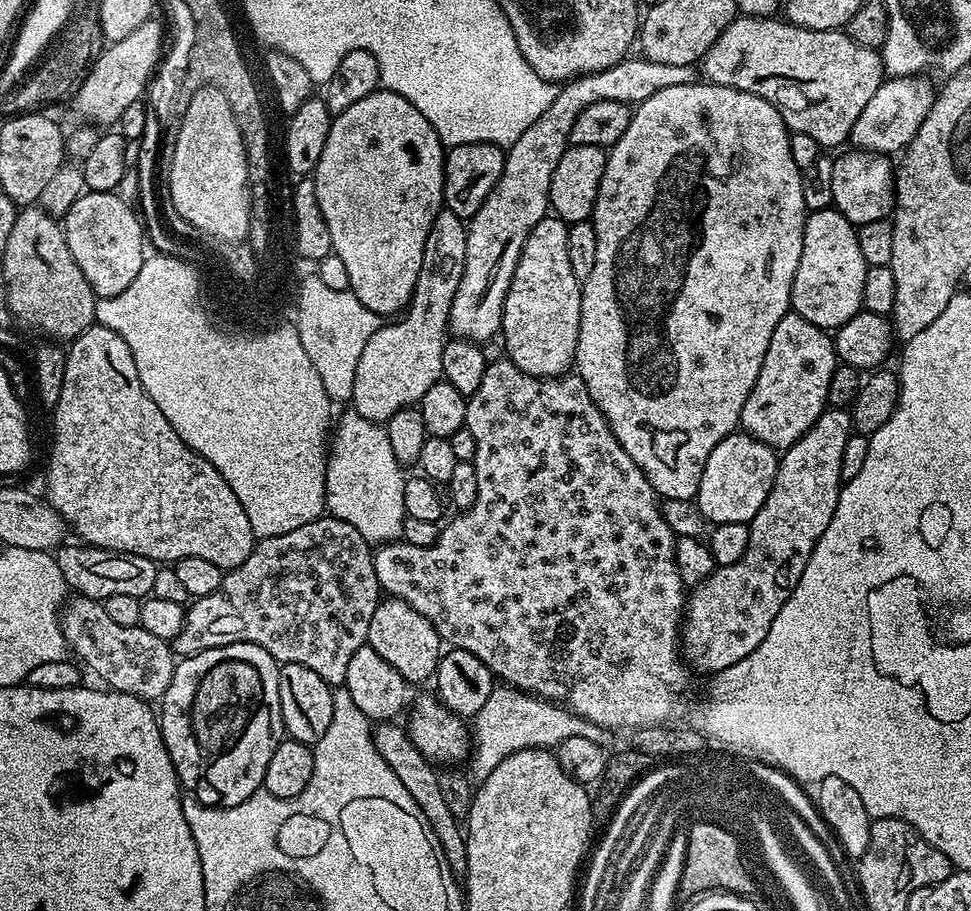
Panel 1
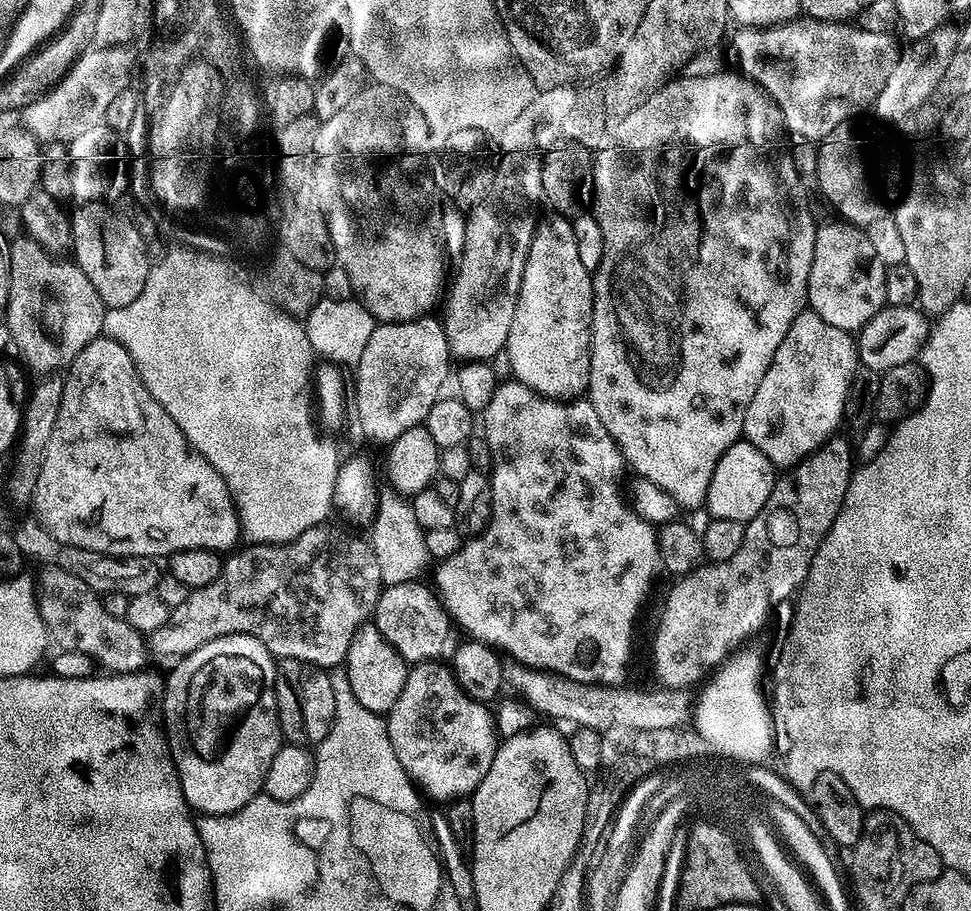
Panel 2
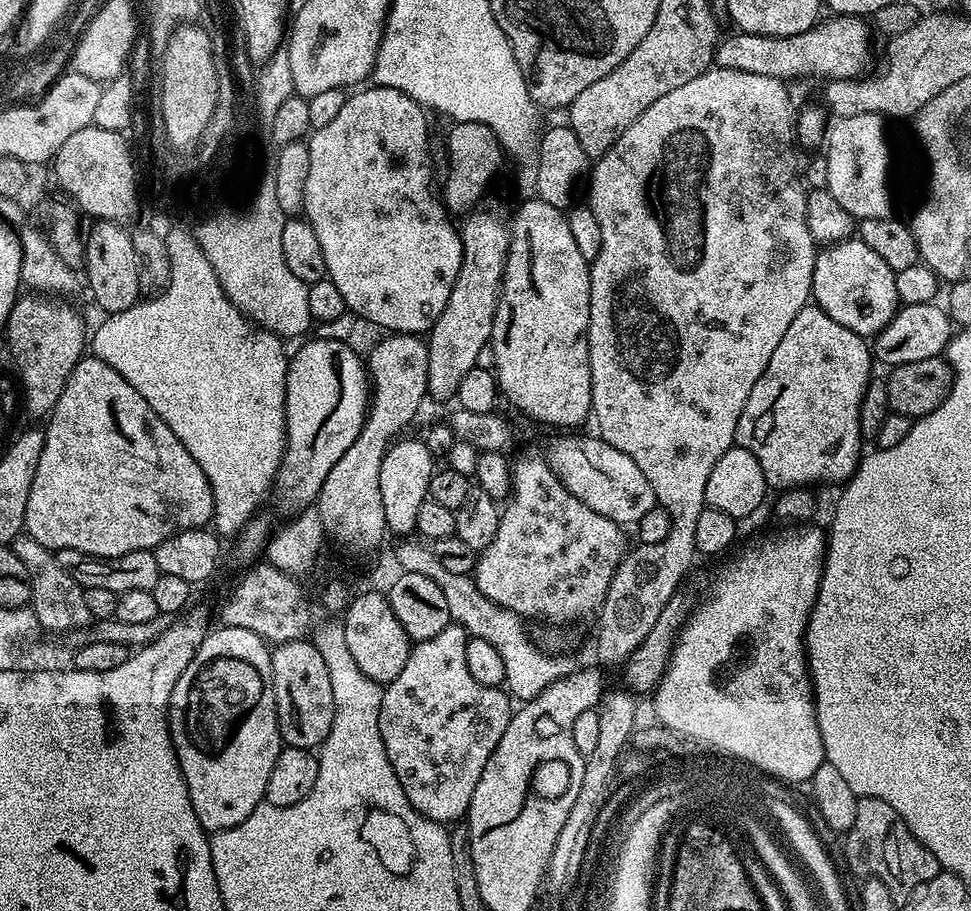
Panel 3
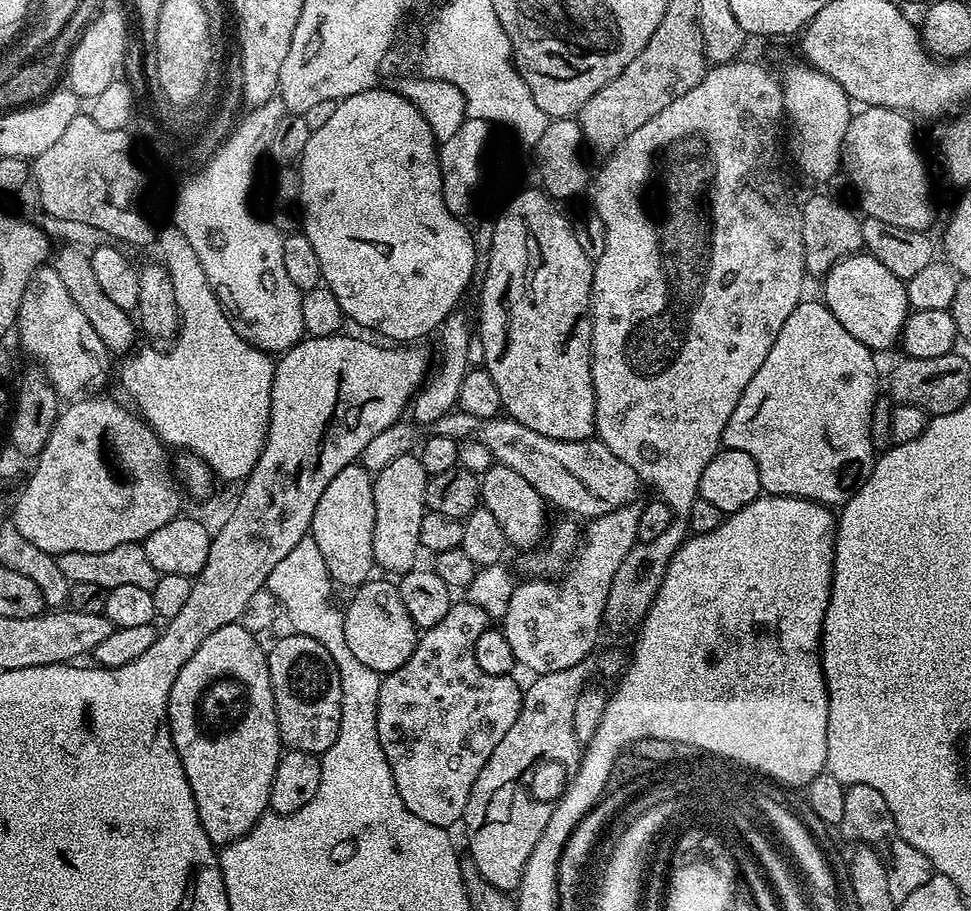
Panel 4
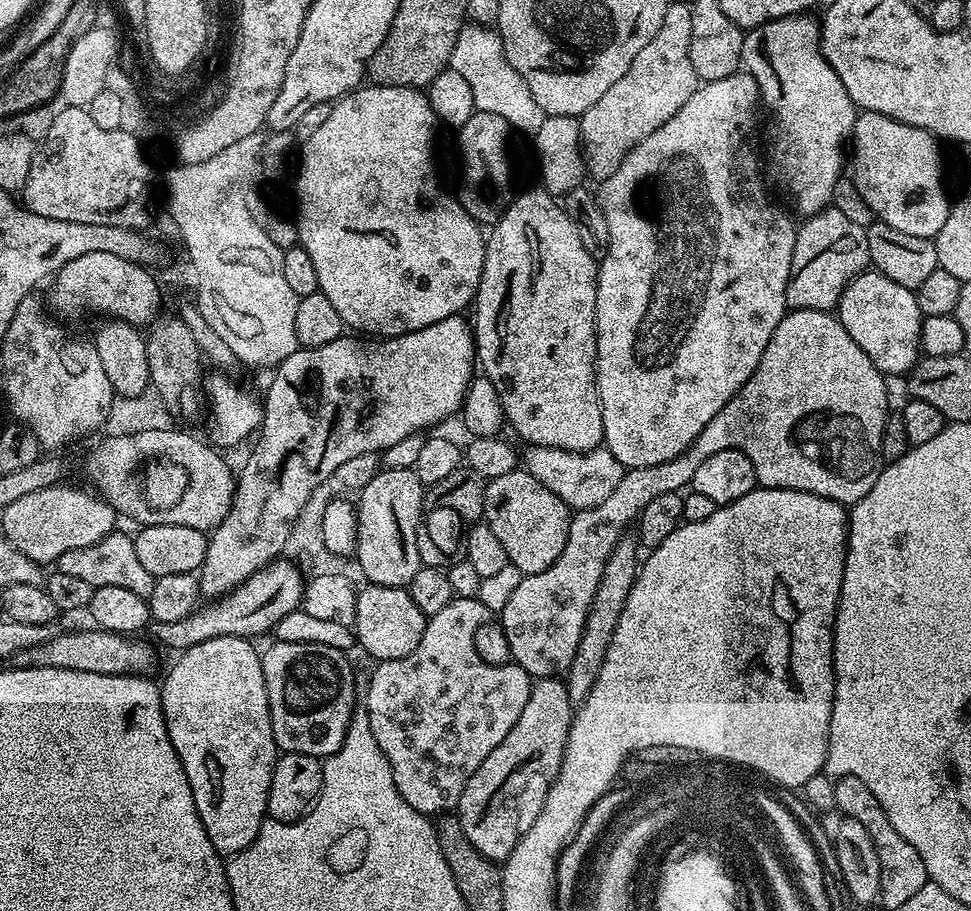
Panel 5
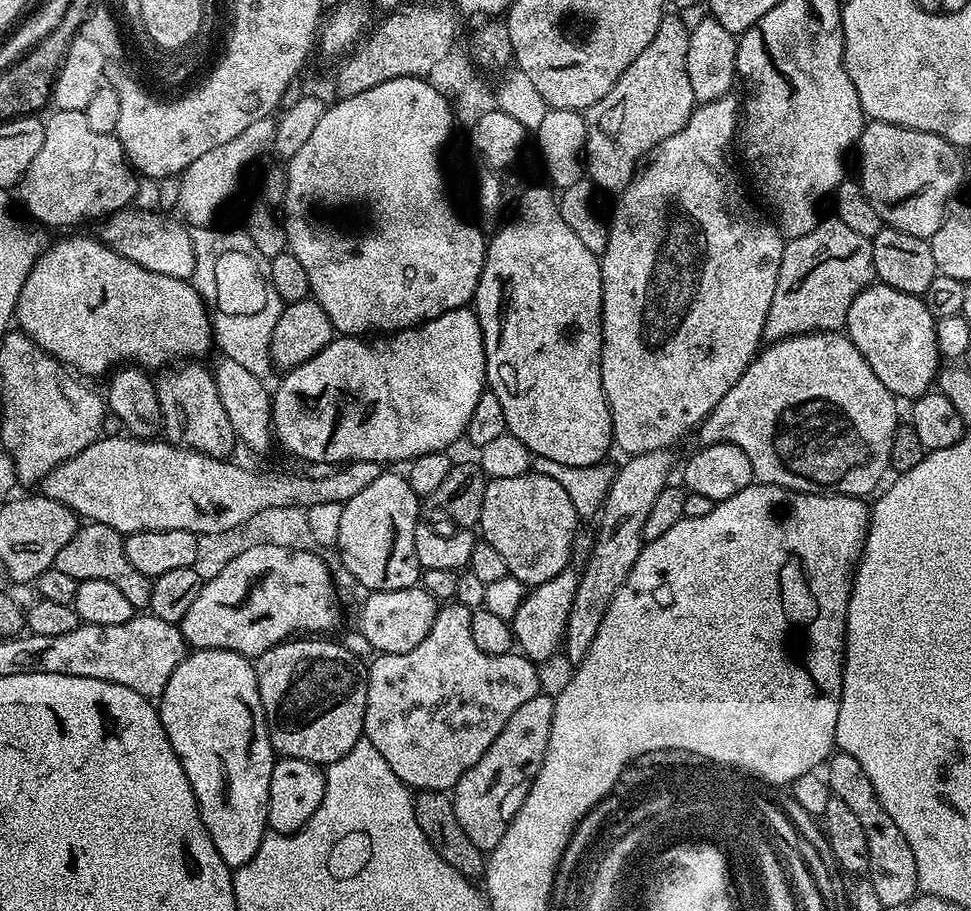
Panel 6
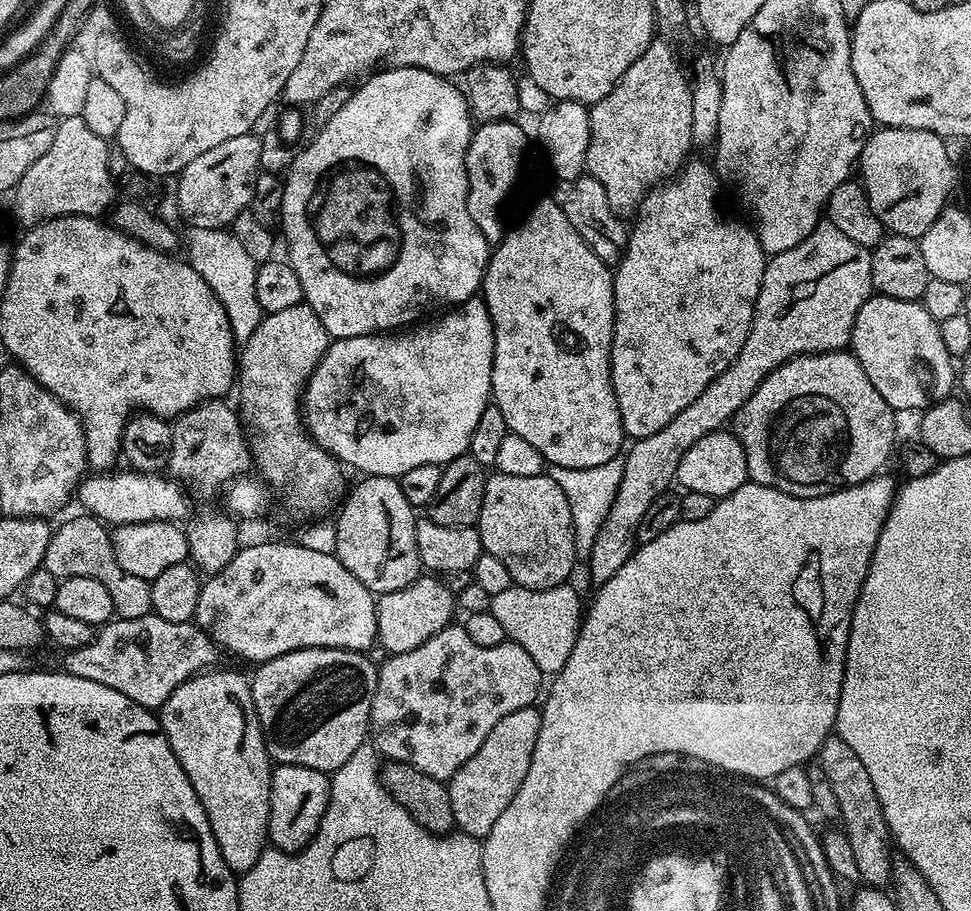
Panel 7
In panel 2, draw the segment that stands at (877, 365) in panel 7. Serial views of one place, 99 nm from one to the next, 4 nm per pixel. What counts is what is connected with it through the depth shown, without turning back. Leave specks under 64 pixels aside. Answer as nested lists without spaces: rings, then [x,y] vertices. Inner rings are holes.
[[[821,223],[816,229],[807,307],[816,312],[822,322],[830,322],[830,326],[838,326],[838,330],[856,334],[885,307],[885,269],[874,262],[874,246],[870,246],[867,231],[854,224],[839,223]]]

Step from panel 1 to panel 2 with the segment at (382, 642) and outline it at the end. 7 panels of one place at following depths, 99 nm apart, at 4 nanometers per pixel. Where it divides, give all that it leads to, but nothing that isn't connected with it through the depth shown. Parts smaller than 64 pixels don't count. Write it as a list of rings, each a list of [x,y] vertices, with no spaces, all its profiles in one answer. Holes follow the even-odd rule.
[[[407,580],[401,584],[387,585],[380,593],[374,613],[374,623],[380,629],[380,633],[396,647],[400,657],[409,662],[443,657],[444,647],[445,652],[449,647],[448,609],[439,595],[436,597],[426,585],[420,583]]]

